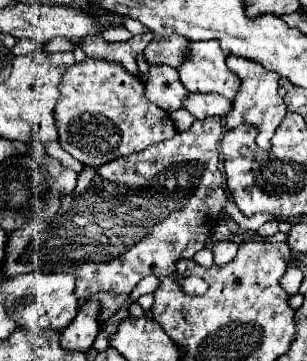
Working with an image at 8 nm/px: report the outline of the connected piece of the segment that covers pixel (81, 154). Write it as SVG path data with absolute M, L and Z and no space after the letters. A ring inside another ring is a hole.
M88 57L82 63L72 65L66 71L66 75L62 75L58 89L60 89L60 99L54 109L54 119L56 119L58 133L60 133L58 137L60 147L86 167L100 167L102 163L110 163L118 157L144 151L146 147L160 143L164 139L172 139L176 135L170 115L146 99L144 83L136 75L126 73L116 63L96 61Z

